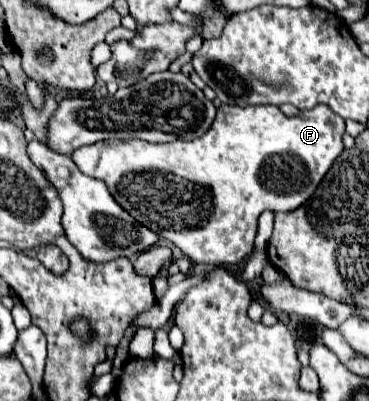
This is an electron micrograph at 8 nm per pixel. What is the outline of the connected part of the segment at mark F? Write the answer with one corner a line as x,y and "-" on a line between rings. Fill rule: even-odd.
220,105
218,119
214,119
206,135
192,141
146,143
142,139
130,141
100,141
80,147
70,157
78,169
90,177
102,179
114,201
128,211
138,223
150,227
158,237
180,247
196,263
222,265
240,263
250,255
258,231
258,217
264,211
282,213
300,207
316,191
334,159
342,153
344,119
320,105
312,111
300,111
296,117
286,117
274,105
234,107
-
166,173
184,177
194,185
168,185
162,181

